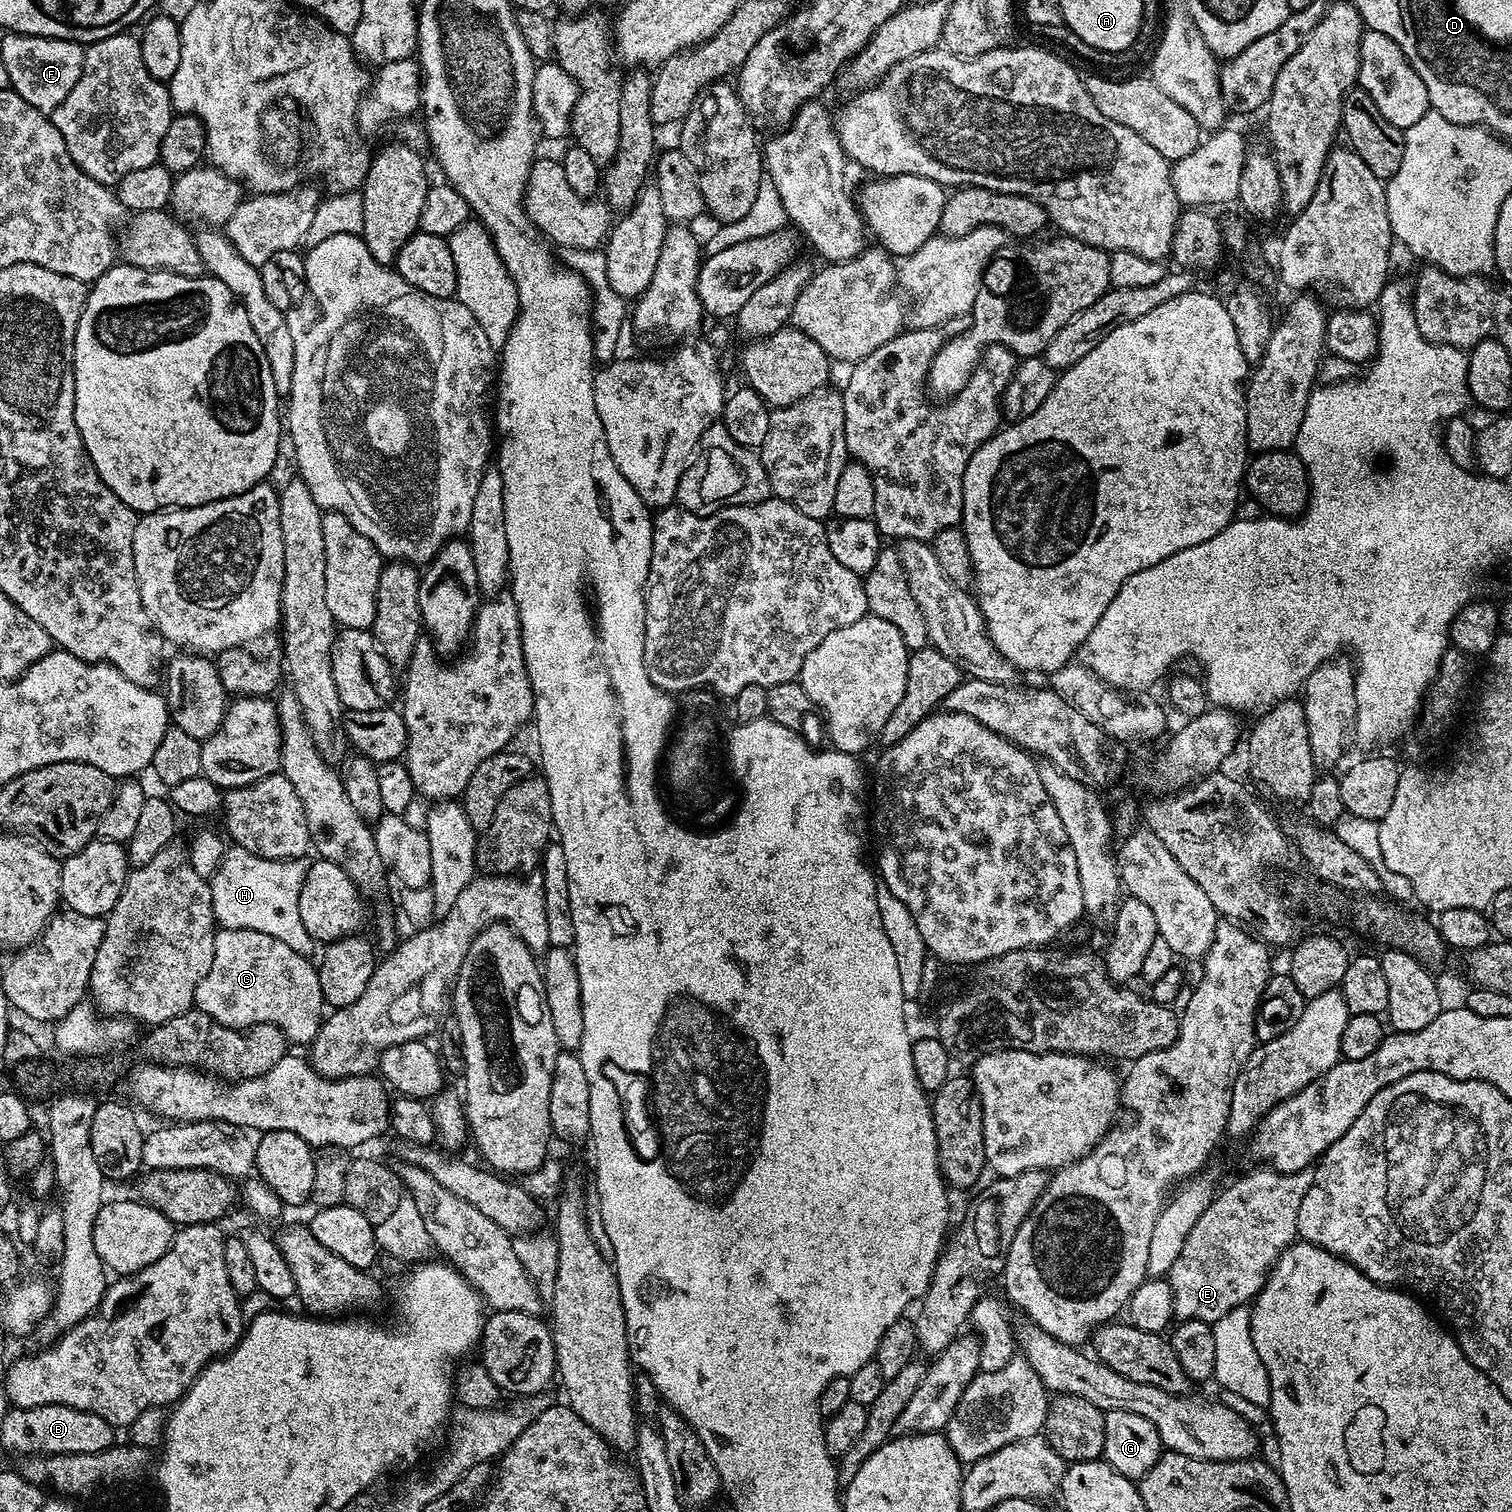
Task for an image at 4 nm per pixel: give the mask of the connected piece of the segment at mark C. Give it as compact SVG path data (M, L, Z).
M220 928L216 933L214 962L210 966L210 974L206 974L202 982L198 982L195 1007L210 1014L214 1022L227 1028L243 1030L253 1028L256 1024L276 1026L278 1030L282 1030L282 1034L292 1046L311 1045L326 1016L320 973L317 965L309 957L298 954L298 950L290 950L286 942L278 942L278 938L270 938L270 934L233 928Z

